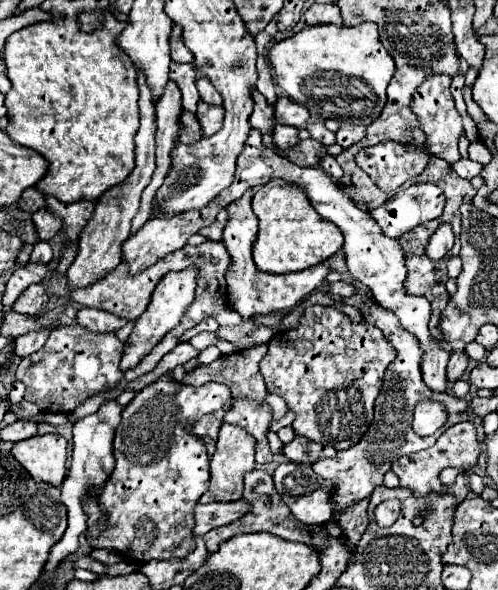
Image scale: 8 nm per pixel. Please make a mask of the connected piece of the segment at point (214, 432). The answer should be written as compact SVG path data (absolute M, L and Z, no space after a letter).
M218 410L218 412L214 412L212 416L202 416L202 418L194 424L194 434L200 436L200 438L208 436L208 438L216 440L224 414L226 414L226 412L220 412L220 410Z

